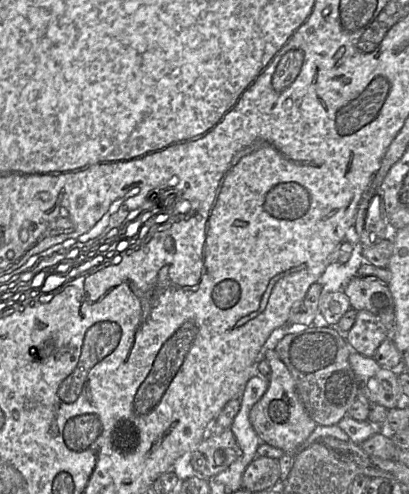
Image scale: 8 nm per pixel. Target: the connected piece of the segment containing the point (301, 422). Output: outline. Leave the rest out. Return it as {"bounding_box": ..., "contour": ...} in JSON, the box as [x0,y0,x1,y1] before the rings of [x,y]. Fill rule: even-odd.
{"bounding_box":[249,349,317,454],"contour":[[[275,349],[266,350],[264,359],[271,368],[269,387],[251,408],[249,420],[261,443],[279,448],[285,453],[295,454],[304,445],[317,424],[300,401],[293,377]]]}

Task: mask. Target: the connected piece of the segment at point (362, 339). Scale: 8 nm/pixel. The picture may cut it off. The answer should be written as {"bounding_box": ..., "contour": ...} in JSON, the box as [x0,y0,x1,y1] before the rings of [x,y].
{"bounding_box":[343,310,388,357],"contour":[[[367,310],[357,311],[354,325],[348,333],[343,334],[345,335],[351,351],[356,351],[367,357],[372,357],[379,345],[388,338],[388,331],[384,324],[375,314]]]}

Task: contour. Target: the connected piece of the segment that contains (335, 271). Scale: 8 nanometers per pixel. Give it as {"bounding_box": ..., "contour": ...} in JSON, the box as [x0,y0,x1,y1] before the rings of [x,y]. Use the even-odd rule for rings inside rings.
{"bounding_box":[317,246,363,291],"contour":[[[360,246],[355,247],[347,263],[335,262],[330,264],[317,282],[321,284],[324,291],[344,291],[348,282],[358,276],[357,272],[363,261]]]}

